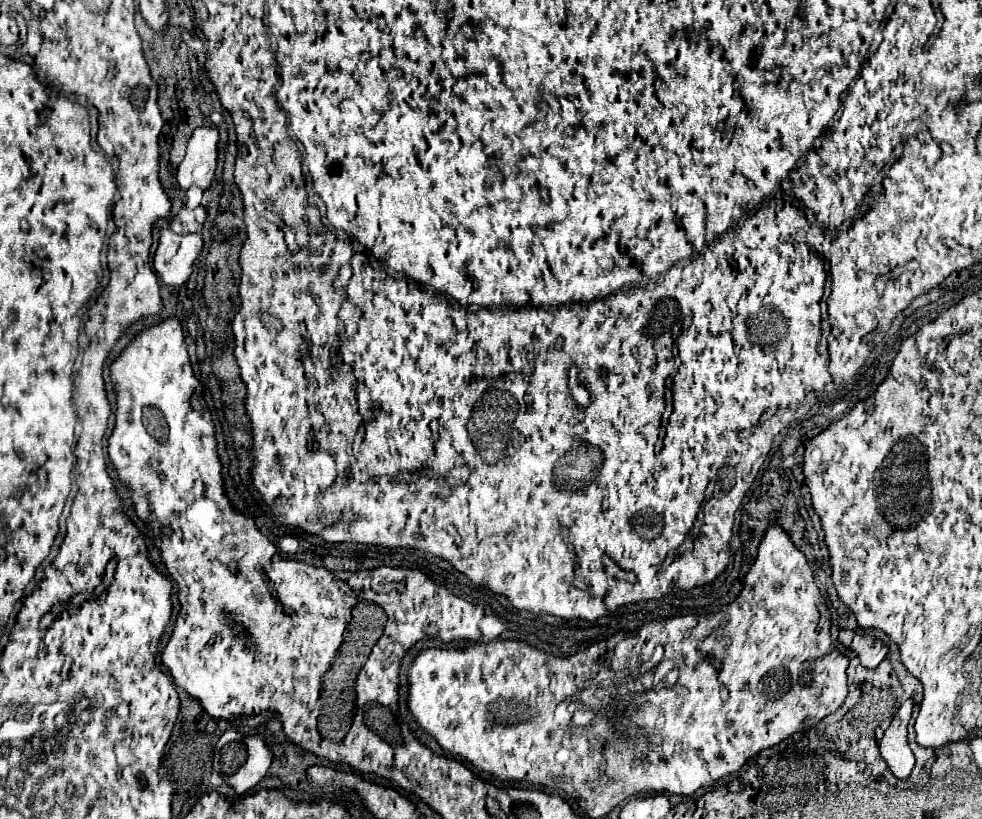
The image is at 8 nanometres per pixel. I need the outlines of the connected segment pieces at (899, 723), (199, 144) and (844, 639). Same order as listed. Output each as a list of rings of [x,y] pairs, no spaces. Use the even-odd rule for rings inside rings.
[[[909,698],[897,710],[895,718],[891,720],[891,726],[885,730],[885,736],[879,744],[889,770],[897,778],[907,778],[915,766],[915,756],[907,744],[907,724],[911,718],[911,710],[913,710],[913,700]]]
[[[201,126],[193,132],[187,154],[177,168],[177,182],[181,188],[189,186],[209,186],[217,166],[217,140],[219,132],[211,126]]]
[[[841,630],[839,642],[843,646],[847,646],[849,650],[853,650],[857,654],[861,666],[865,666],[865,668],[879,666],[879,662],[887,656],[887,650],[889,650],[881,640],[865,636],[865,634],[855,634],[851,630]]]

